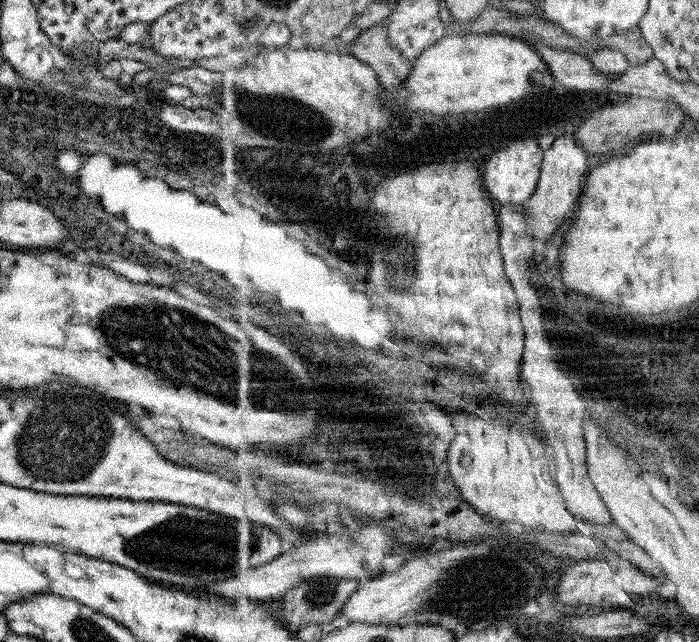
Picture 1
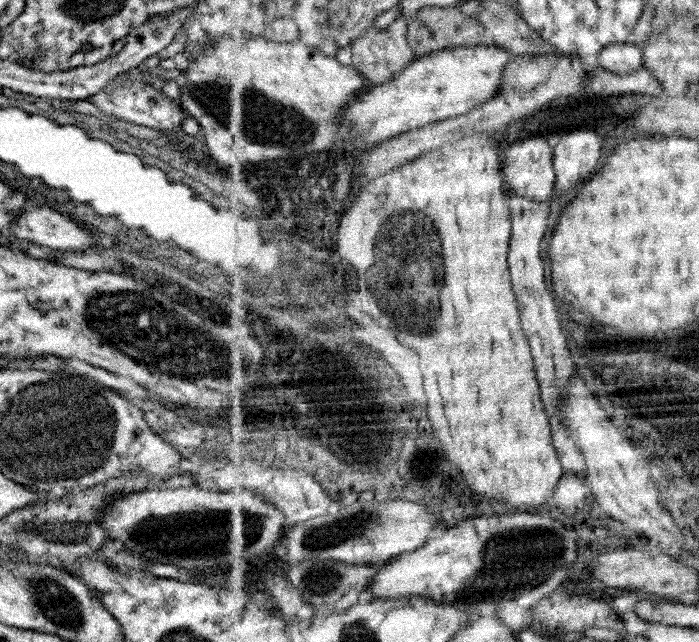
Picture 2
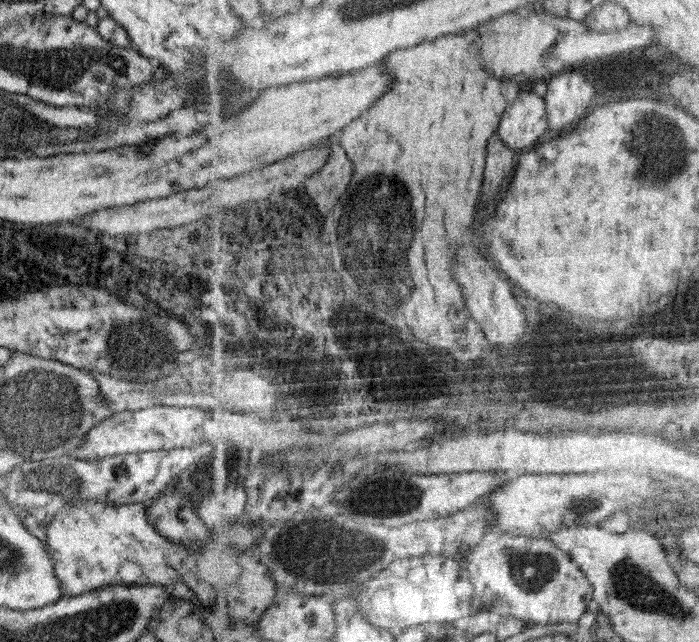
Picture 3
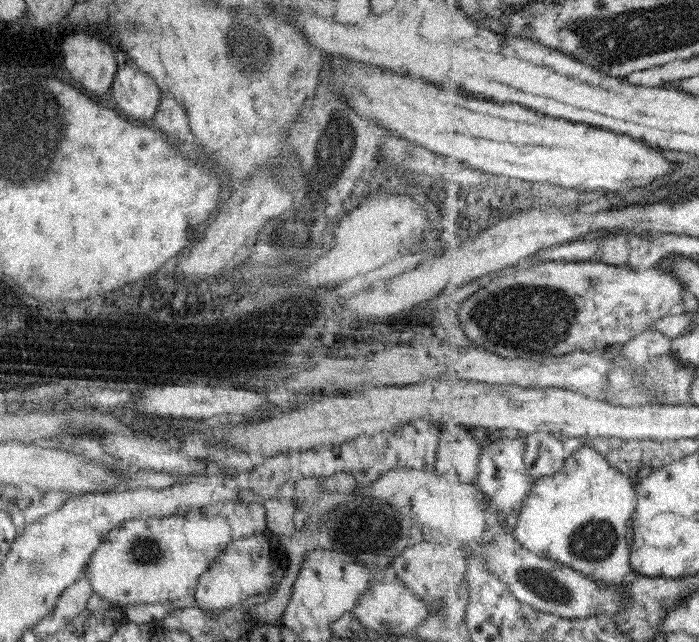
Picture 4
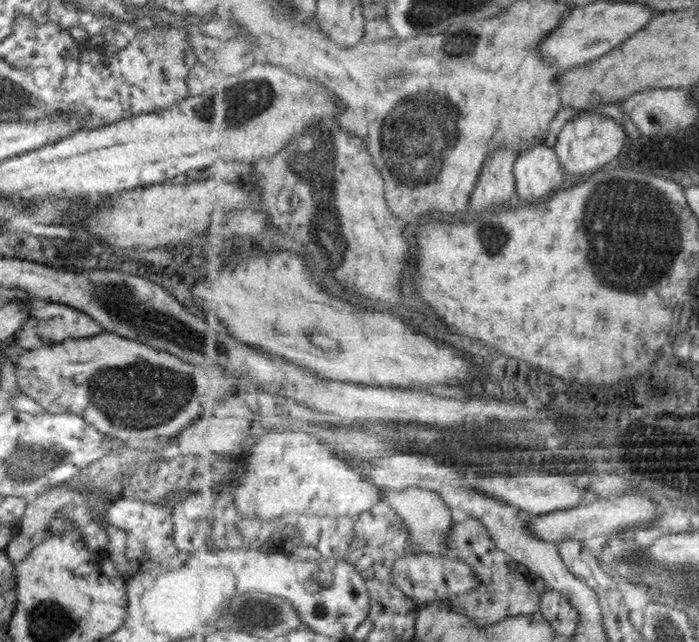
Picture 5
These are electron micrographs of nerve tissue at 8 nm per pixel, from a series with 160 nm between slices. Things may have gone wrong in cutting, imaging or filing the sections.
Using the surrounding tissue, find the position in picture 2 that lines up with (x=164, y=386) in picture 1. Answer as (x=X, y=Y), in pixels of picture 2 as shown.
(x=157, y=378)

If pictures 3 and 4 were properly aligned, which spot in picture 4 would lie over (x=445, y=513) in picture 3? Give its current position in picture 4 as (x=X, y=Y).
(x=226, y=493)

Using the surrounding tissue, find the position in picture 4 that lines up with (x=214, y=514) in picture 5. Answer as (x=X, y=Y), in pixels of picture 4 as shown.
(x=440, y=434)

